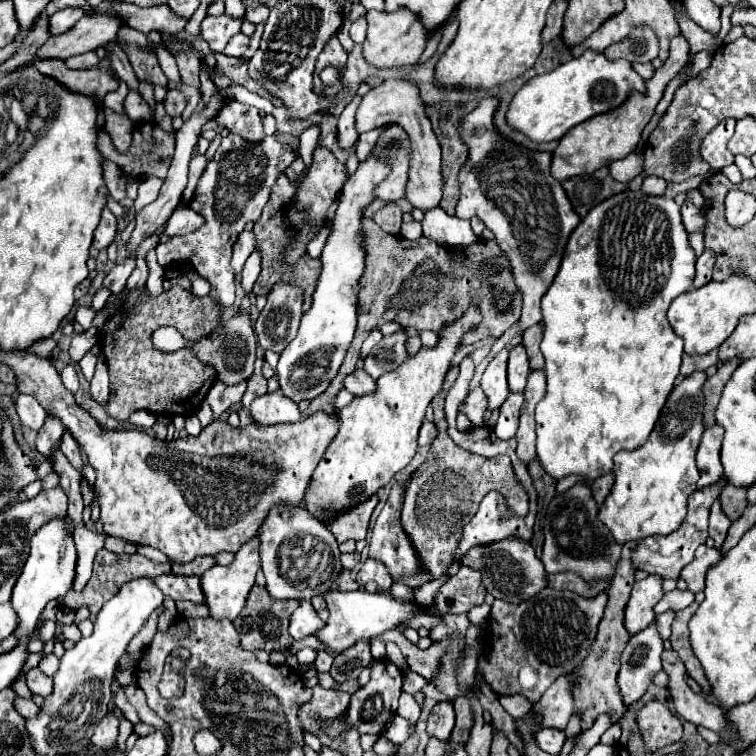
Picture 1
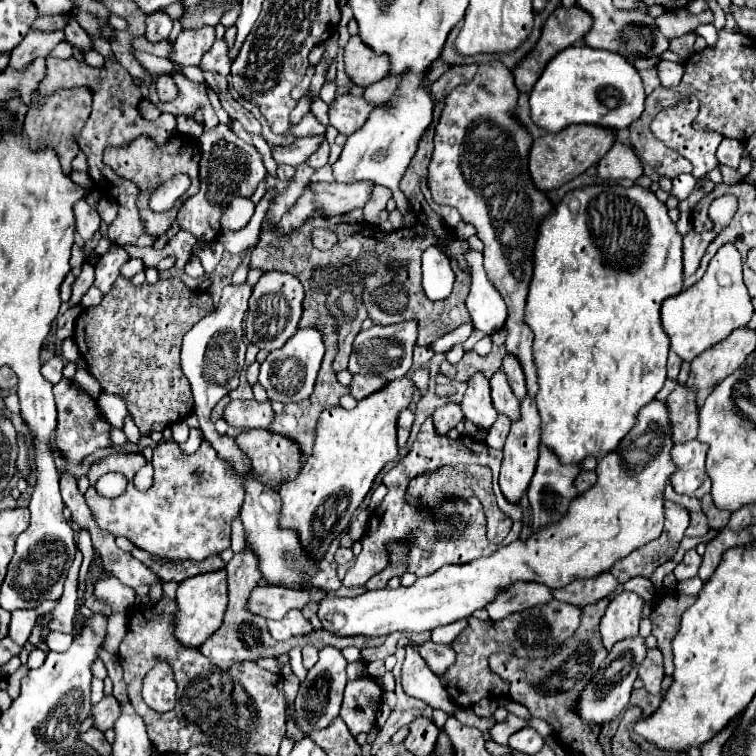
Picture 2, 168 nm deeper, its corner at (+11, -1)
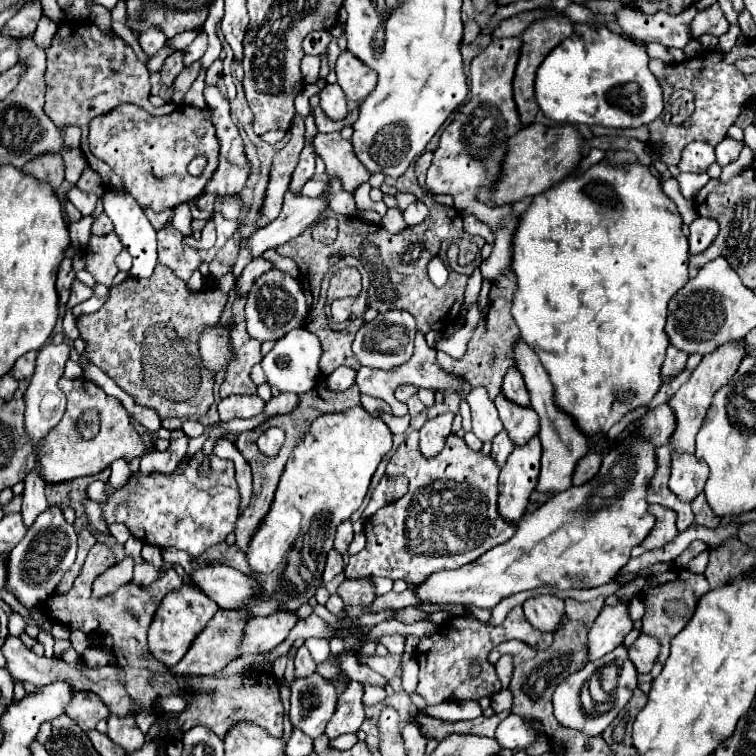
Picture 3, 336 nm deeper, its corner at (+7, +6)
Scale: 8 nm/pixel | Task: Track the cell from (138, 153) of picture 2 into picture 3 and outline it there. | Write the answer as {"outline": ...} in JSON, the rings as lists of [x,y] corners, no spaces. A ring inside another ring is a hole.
{"outline":[[[120,105],[108,115],[96,117],[90,123],[90,151],[108,163],[112,171],[122,177],[126,191],[140,203],[160,213],[174,209],[180,203],[188,203],[202,195],[204,185],[216,169],[216,135],[212,131],[208,109],[196,109],[190,105],[178,105],[174,113],[154,117],[138,105]],[[194,157],[206,157],[202,175],[192,177],[186,167]]]}

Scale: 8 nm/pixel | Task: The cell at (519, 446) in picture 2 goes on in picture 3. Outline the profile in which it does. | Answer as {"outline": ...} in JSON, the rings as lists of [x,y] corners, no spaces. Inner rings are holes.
{"outline":[[[534,435],[526,445],[514,447],[500,471],[498,507],[500,515],[512,523],[524,515],[530,493],[536,487],[540,473],[540,453],[542,445],[538,435]]]}

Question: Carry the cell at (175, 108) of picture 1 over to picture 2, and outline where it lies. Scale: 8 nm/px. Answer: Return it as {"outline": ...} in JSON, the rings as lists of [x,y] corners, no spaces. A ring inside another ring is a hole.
{"outline":[[[168,74],[158,76],[158,80],[156,80],[156,90],[158,90],[158,96],[160,96],[164,102],[174,100],[176,94],[178,94],[178,88],[176,88],[176,84],[174,84],[174,78],[168,76]]]}

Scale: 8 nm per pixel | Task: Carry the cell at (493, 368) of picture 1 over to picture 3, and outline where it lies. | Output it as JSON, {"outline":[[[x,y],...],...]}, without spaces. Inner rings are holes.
{"outline":[[[474,387],[466,395],[466,401],[472,409],[472,433],[480,441],[492,441],[494,435],[502,429],[494,401],[490,401],[486,387]]]}

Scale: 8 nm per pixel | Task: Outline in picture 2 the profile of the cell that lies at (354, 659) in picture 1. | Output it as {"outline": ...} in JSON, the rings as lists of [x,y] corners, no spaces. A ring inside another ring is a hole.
{"outline":[[[328,646],[320,650],[320,660],[308,670],[306,680],[300,684],[300,692],[294,700],[294,722],[304,736],[310,736],[314,730],[326,728],[340,714],[342,692],[346,686],[346,664],[348,662],[340,654],[340,650]]]}

